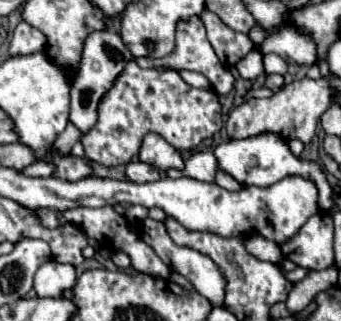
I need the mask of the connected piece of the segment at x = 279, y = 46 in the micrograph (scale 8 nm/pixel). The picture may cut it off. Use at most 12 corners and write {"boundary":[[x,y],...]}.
{"boundary":[[291,25],[267,39],[261,53],[277,53],[287,63],[315,63],[311,37]]}

